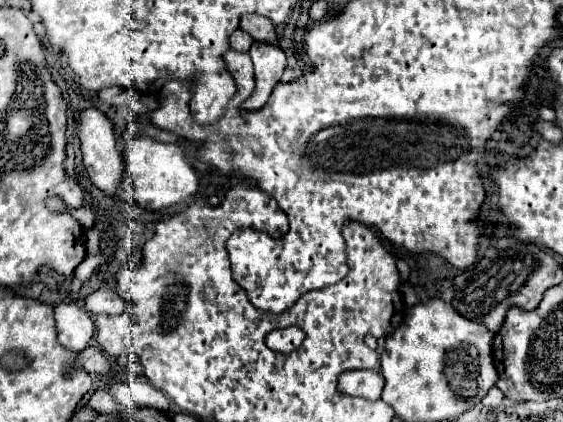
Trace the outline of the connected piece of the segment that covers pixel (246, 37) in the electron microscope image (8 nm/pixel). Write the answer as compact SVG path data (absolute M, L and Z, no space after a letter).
M237 29L235 35L231 35L231 47L235 51L247 51L251 47L251 43L253 43L253 37L241 29Z

